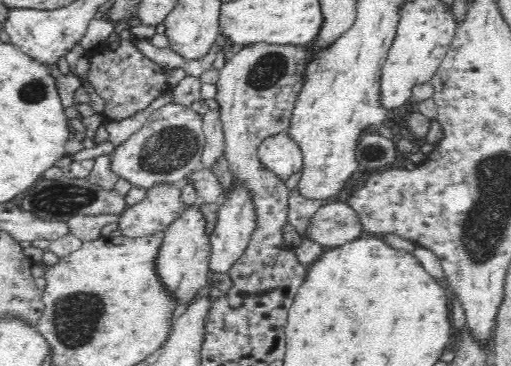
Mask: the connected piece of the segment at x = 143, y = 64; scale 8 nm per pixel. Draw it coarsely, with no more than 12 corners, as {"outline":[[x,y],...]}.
{"outline":[[129,41],[95,54],[88,80],[106,120],[149,106],[166,69]]}

